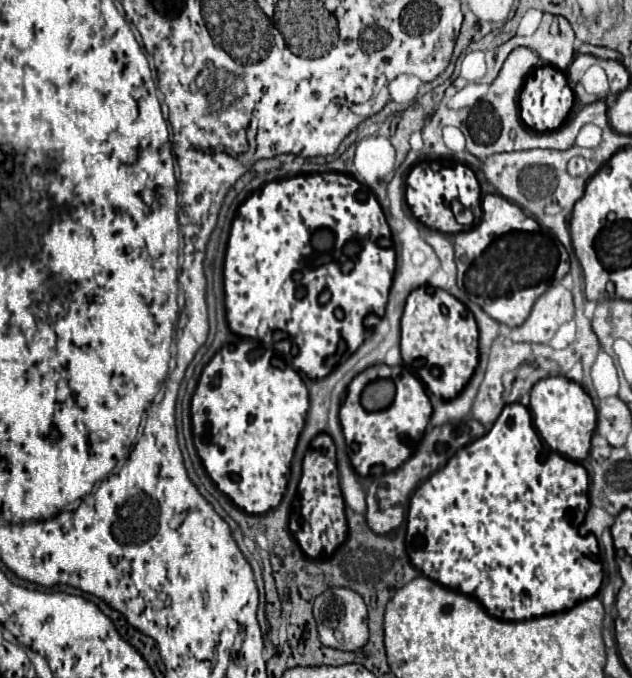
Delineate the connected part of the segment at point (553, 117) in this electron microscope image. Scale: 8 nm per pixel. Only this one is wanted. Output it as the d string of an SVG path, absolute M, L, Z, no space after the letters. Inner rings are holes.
M550 65L536 67L530 71L520 93L520 117L534 131L552 131L564 123L566 115L572 109L572 103L574 103L574 93L568 87L566 75Z

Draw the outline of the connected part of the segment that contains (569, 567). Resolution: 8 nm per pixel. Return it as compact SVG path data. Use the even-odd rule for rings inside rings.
M512 403L482 439L462 447L446 467L414 491L406 521L406 553L422 575L446 589L470 595L496 619L520 621L568 611L574 603L594 597L602 583L598 541L590 531L582 535L586 511L586 469L548 449L532 425L530 411Z

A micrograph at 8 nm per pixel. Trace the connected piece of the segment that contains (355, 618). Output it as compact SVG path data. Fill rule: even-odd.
M330 587L314 601L314 619L318 623L318 635L322 645L342 651L356 651L364 647L368 641L368 625L366 625L366 605L362 597L352 589Z

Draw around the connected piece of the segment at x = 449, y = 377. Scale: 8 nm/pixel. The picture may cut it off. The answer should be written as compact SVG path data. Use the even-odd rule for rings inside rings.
M414 289L402 315L400 351L404 365L418 375L440 399L454 399L470 381L478 365L478 327L474 315L444 289Z

